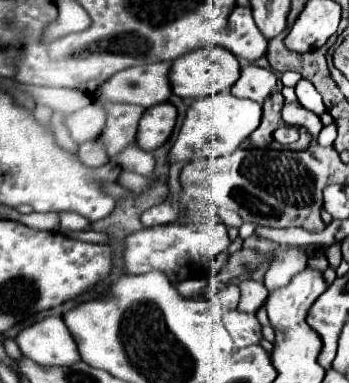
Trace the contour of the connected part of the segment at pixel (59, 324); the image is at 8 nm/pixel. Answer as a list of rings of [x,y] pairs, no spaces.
[[[48,316],[16,334],[22,354],[44,366],[70,366],[78,362],[76,344],[60,316]]]

